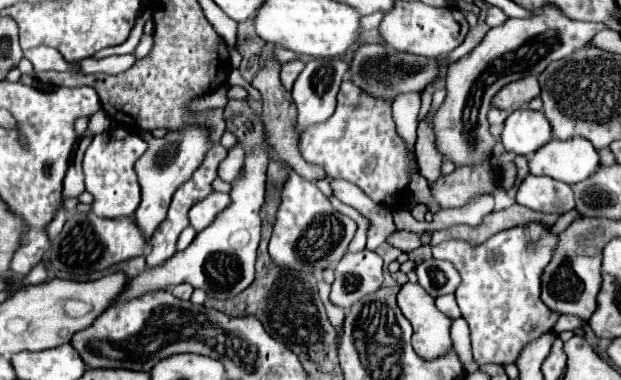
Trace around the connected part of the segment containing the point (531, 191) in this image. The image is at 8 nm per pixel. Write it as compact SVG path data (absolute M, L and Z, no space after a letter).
M527 175L525 181L519 185L517 203L543 213L567 213L575 209L571 185L555 181L551 177L535 175Z

